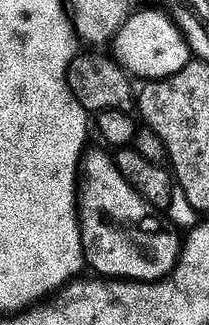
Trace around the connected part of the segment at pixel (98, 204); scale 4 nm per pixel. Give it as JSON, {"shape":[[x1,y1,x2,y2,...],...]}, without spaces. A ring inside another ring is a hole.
{"shape":[[109,162,109,164,89,164,86,163,83,168,83,179,79,184,79,199,77,201,77,211,81,221,81,245,85,251,85,262,90,269,94,268,96,275,101,278,108,278,111,280,142,280,145,284,151,284,155,280,166,279,173,273,175,266,181,257,181,245,183,243,182,233,177,233,171,225,165,224,164,215,158,214,153,205,146,202,141,195,135,191,129,183,126,182,124,174,121,173,120,168,116,163]]}

